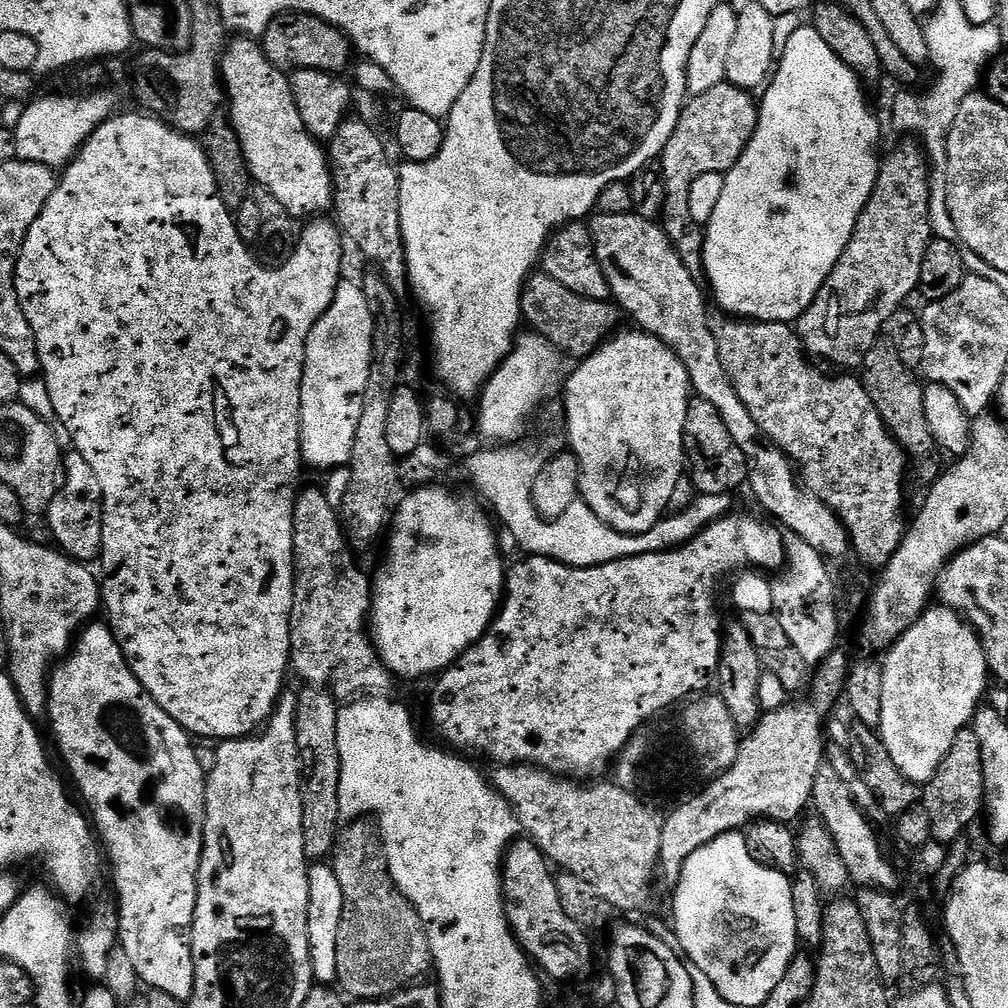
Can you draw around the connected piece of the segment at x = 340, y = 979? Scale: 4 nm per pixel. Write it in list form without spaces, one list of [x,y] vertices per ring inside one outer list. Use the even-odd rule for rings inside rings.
[[[361,818],[351,821],[336,837],[336,847],[332,850],[330,863],[334,874],[338,874],[338,883],[342,886],[342,923],[338,925],[338,974],[336,975],[336,984],[339,991],[345,997],[353,996],[356,1002],[362,1000],[382,1000],[386,996],[392,995],[394,992],[399,992],[409,986],[415,985],[424,975],[429,975],[430,969],[433,967],[432,951],[428,945],[428,935],[424,929],[422,918],[418,914],[418,910],[414,910],[414,906],[403,894],[401,894],[398,886],[394,882],[394,878],[390,874],[390,866],[388,859],[384,853],[384,839],[380,837],[380,825],[372,818]]]

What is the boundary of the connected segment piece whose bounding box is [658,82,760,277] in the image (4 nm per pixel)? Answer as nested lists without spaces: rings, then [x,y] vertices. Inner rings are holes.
[[[725,82],[714,86],[714,90],[706,90],[706,94],[691,97],[685,103],[678,126],[674,126],[674,134],[670,134],[670,142],[666,142],[658,160],[666,188],[662,227],[678,258],[695,277],[704,271],[704,238],[699,231],[693,230],[688,201],[690,182],[694,182],[694,178],[702,178],[702,174],[726,174],[736,165],[738,158],[742,158],[760,117],[757,101],[752,101],[752,96],[751,91]]]

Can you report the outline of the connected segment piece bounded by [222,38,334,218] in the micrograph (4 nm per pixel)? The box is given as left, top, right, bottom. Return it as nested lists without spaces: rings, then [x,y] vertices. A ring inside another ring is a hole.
[[[236,38],[227,45],[222,61],[222,88],[226,93],[226,104],[232,107],[230,119],[240,139],[244,151],[244,161],[252,171],[252,179],[259,187],[270,190],[282,206],[286,206],[289,216],[312,218],[333,207],[332,170],[328,162],[327,151],[321,141],[314,139],[306,130],[294,106],[292,81],[280,69],[275,68],[266,58],[263,47],[252,38]]]

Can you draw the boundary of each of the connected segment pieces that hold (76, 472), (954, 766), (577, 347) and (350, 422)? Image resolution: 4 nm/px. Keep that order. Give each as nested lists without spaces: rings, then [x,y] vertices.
[[[72,450],[63,457],[62,483],[57,487],[54,498],[50,502],[46,519],[48,528],[52,531],[55,547],[81,562],[92,562],[102,552],[102,518],[104,510],[100,499],[100,487],[96,481],[94,470],[82,458],[82,454]]]
[[[971,727],[964,728],[954,738],[954,746],[942,758],[934,778],[922,788],[922,806],[930,814],[930,830],[935,843],[951,845],[981,815],[984,807],[984,779],[982,778],[982,750]]]
[[[543,272],[532,273],[520,296],[523,321],[540,336],[546,338],[561,355],[581,360],[590,355],[618,327],[621,309],[611,301],[586,298],[550,278]]]
[[[341,279],[334,302],[310,330],[304,351],[302,406],[300,407],[300,454],[312,468],[340,470],[352,456],[354,433],[362,418],[362,394],[372,365],[374,318],[359,283]]]

